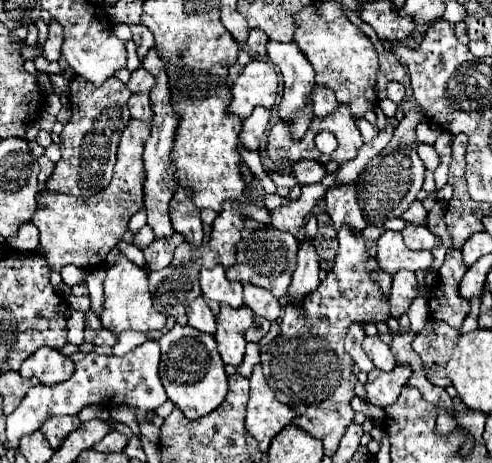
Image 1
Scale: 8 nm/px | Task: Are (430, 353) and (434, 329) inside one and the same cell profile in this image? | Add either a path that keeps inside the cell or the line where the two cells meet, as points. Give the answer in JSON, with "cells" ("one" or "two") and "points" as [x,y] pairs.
{"cells":"one","points":[[426,343]]}

